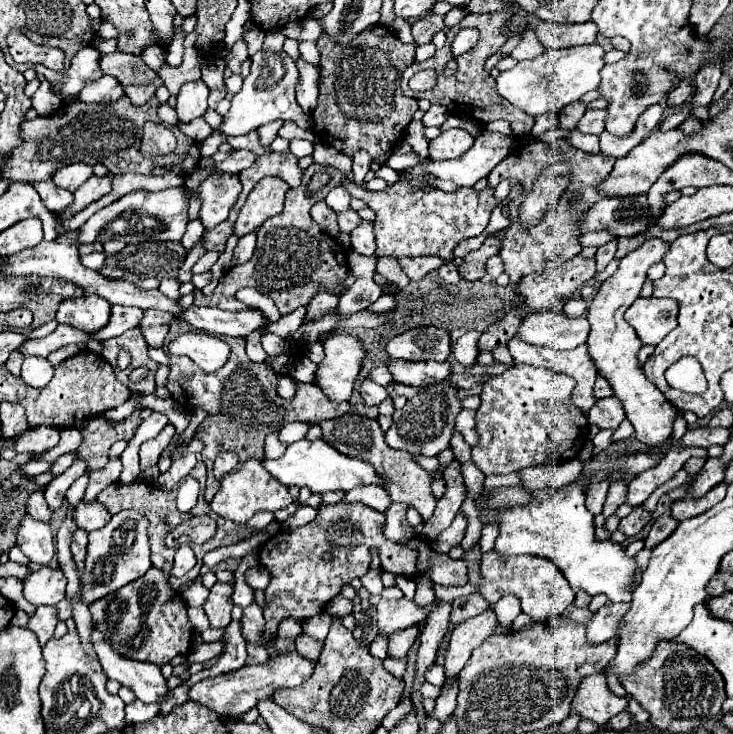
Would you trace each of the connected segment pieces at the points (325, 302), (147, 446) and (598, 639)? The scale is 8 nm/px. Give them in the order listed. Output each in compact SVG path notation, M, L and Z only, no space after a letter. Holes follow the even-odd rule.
M322 292L322 294L318 294L318 296L314 296L314 300L308 304L308 312L306 312L306 318L310 320L310 318L318 318L318 316L322 316L324 312L332 312L332 308L338 308L338 296L336 294L326 294L326 292Z
M168 424L156 438L142 442L142 446L140 446L140 470L142 470L142 472L158 462L162 450L170 444L170 440L172 440L174 434L176 434L176 432L174 432L174 426Z
M629 603L606 604L598 608L592 618L584 624L588 642L602 644L612 638L619 639L618 626L624 614L628 611ZM617 634L617 635L616 635Z

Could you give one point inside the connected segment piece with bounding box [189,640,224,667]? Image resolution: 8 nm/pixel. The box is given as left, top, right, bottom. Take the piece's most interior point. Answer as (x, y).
(204, 652)

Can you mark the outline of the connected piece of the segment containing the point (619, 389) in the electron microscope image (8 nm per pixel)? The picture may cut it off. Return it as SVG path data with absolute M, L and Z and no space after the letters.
M650 238L636 250L628 252L620 264L618 270L606 278L596 292L590 308L588 308L588 322L590 322L590 336L588 336L588 354L592 356L598 374L608 380L608 384L614 390L614 396L622 402L626 418L634 424L636 438L644 442L646 446L662 446L666 438L672 434L672 422L676 418L676 408L660 394L652 382L642 372L642 366L638 362L638 350L642 348L640 338L632 330L632 326L626 324L624 312L626 308L640 296L640 290L648 278L648 268L652 264L658 264L666 258L670 252L670 242L660 238Z

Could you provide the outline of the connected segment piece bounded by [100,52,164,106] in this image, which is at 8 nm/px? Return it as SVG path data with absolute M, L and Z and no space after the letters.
M106 54L100 58L100 68L104 74L114 76L122 84L126 96L134 106L146 104L156 94L156 90L164 86L164 80L136 54Z

